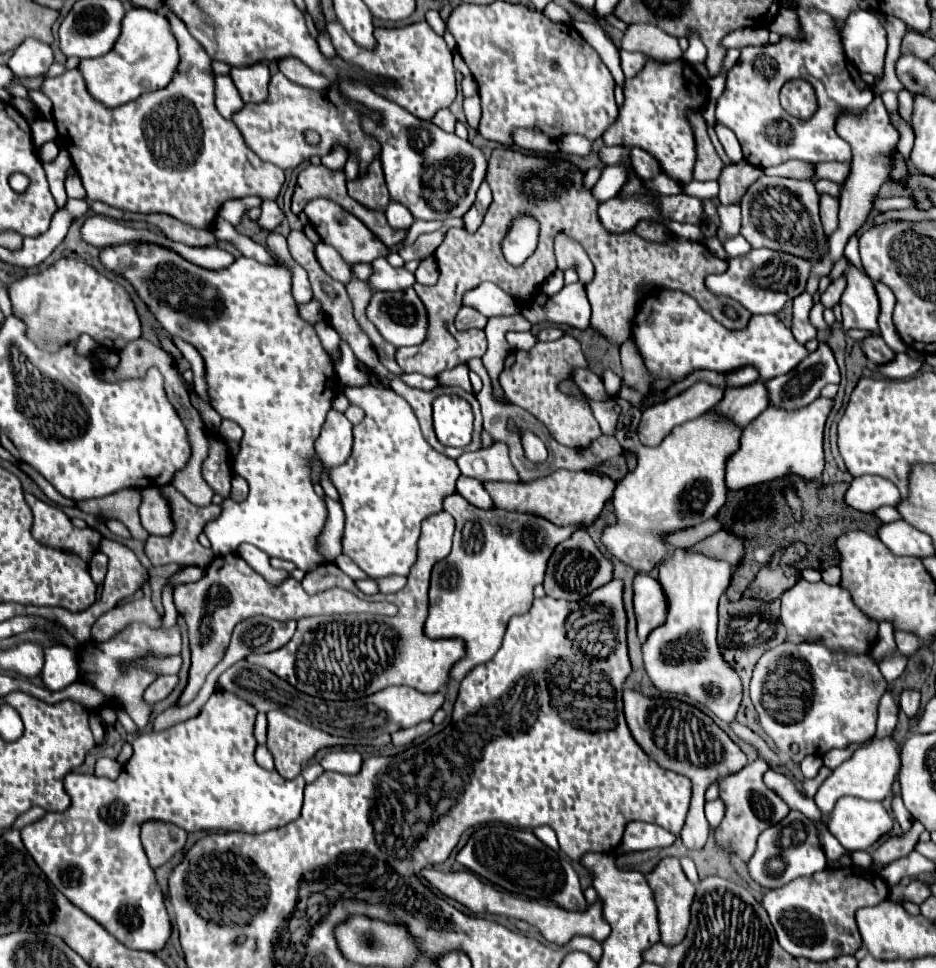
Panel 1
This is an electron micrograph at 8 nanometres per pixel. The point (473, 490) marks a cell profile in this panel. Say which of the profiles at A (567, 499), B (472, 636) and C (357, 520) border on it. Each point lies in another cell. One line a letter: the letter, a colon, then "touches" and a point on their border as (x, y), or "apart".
A: touches (488, 494)
B: touches (473, 504)
C: touches (456, 483)

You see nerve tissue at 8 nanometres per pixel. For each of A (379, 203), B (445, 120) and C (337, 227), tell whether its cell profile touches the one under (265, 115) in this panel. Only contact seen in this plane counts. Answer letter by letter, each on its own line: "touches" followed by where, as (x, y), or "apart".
A: touches (366, 168)
B: apart
C: apart

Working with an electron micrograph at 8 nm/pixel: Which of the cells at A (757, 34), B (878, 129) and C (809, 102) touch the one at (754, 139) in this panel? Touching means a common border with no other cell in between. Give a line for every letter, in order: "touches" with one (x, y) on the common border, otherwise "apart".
A: touches (755, 45)
B: touches (840, 135)
C: touches (790, 113)

